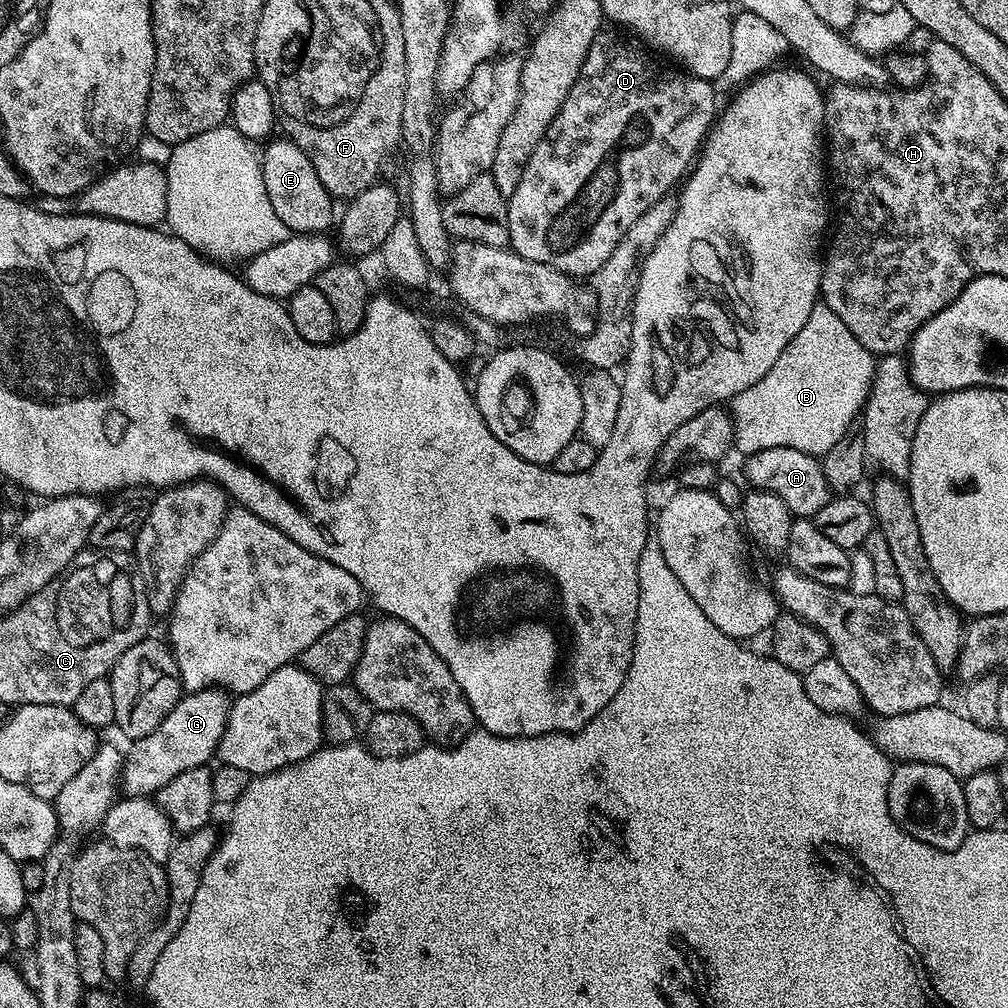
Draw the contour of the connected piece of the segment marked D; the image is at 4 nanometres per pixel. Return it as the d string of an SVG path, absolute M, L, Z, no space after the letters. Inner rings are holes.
M604 32L597 33L566 102L562 102L554 122L550 122L550 126L538 142L538 146L534 146L534 150L530 154L530 162L526 162L522 182L518 182L518 190L514 190L514 194L507 197L508 225L510 226L508 243L512 251L517 252L518 255L527 260L548 264L560 272L568 273L573 278L581 278L580 276L588 278L592 273L599 270L610 258L611 252L623 238L624 232L628 231L630 226L638 221L639 216L650 206L654 206L654 202L658 202L663 196L669 195L676 183L678 183L677 185L681 183L682 177L689 171L693 161L697 159L698 153L701 151L702 145L718 116L716 96L712 93L711 88L713 85L707 79L694 76L687 70L675 72L672 68L663 68L651 56L653 53L647 47L641 46L642 48L639 48L632 40L623 40L620 36L606 36L605 34Z

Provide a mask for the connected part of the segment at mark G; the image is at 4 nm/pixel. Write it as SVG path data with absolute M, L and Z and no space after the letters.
M215 686L203 688L200 692L181 695L180 700L174 706L174 710L170 710L170 714L166 714L166 718L160 723L158 730L146 734L146 738L131 741L130 747L132 749L127 749L124 758L123 795L128 798L151 797L159 792L162 786L166 786L166 782L170 782L170 778L178 778L178 774L182 774L191 768L205 767L209 763L207 760L216 756L216 748L220 745L220 739L228 721L229 707L229 697Z

